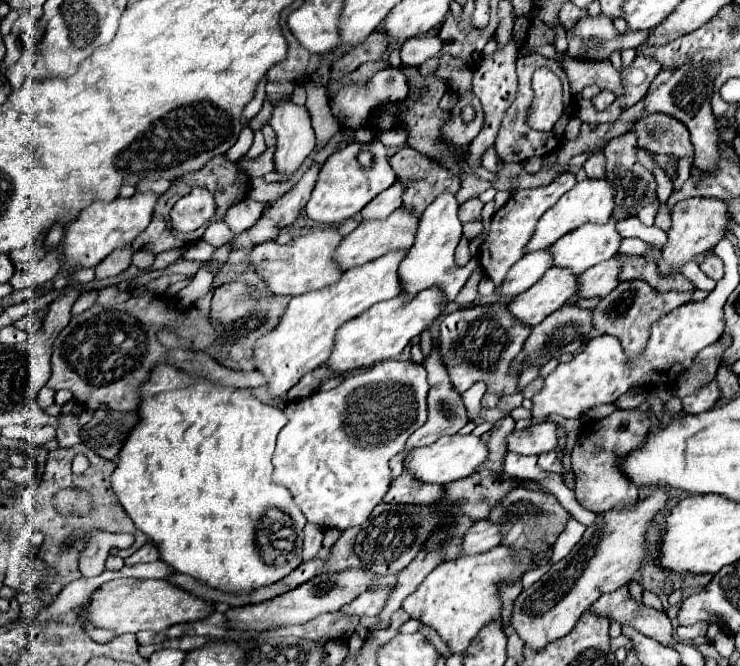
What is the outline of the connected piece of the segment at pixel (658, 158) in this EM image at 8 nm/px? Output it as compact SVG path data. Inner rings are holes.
M649 152L649 156L651 156L651 160L653 160L661 170L665 170L665 168L669 168L669 166L673 166L673 168L677 170L677 158L673 158L671 154L667 156L667 154L651 154L651 152Z

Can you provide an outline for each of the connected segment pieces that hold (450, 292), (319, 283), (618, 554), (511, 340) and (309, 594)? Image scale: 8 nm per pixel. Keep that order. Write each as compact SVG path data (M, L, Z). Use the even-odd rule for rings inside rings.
M441 192L431 206L427 206L425 214L421 216L419 222L419 230L417 230L417 238L409 250L409 254L405 256L405 260L399 266L399 274L401 274L401 282L403 282L403 290L407 300L411 300L417 292L431 288L431 286L443 286L443 292L447 294L449 300L455 300L455 296L459 294L459 290L463 288L463 284L467 282L467 278L479 266L478 260L472 258L464 267L457 267L453 262L453 254L455 248L461 240L461 222L457 218L457 210L459 210L459 202L455 198L453 192Z
M337 228L317 230L305 236L299 236L285 246L279 246L277 242L263 242L255 246L249 254L249 262L257 268L257 272L267 282L267 288L273 294L285 294L285 296L299 296L311 290L325 288L329 284L335 284L341 278L341 268L335 262L335 250L341 244L343 236L337 232Z
M655 488L645 500L637 500L635 506L627 506L627 510L609 510L609 514L597 514L595 522L587 526L583 538L575 544L569 556L553 564L541 580L523 590L515 600L511 626L525 640L525 644L529 644L533 650L541 650L547 642L563 638L601 594L629 584L635 572L641 570L647 554L647 528L667 502L669 496L663 492L663 488Z
M501 302L481 304L473 308L461 308L445 316L441 322L441 336L437 348L443 364L449 372L451 384L457 392L465 392L475 382L485 382L487 392L507 396L521 392L523 398L533 398L543 386L543 378L535 378L525 388L519 388L517 378L511 374L511 362L523 350L525 340L531 334L531 326L525 326L519 318L513 318L509 308Z
M347 568L347 570L337 572L337 574L319 574L311 580L307 580L305 584L301 584L301 586L297 586L297 588L293 588L293 590L273 598L273 600L231 608L225 616L227 616L229 626L233 630L267 630L269 626L303 624L303 622L317 618L319 614L339 610L341 606L353 602L365 590L375 588L377 582L379 582L379 578L373 572L365 572L361 568Z

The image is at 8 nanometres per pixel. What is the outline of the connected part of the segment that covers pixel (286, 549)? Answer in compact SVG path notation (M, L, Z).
M159 362L149 372L149 378L141 384L141 406L137 408L137 414L141 414L141 422L133 426L133 432L129 432L125 446L121 448L117 468L111 474L111 488L117 494L127 516L135 522L135 526L157 544L161 560L171 564L177 572L189 574L197 578L199 582L219 588L223 592L249 592L249 590L273 584L279 578L285 578L289 572L293 572L301 564L301 548L303 548L301 530L307 524L307 520L297 508L297 504L293 502L293 496L289 494L289 490L285 490L285 486L277 486L277 482L273 482L271 478L273 474L271 456L275 450L275 440L277 440L279 430L287 422L281 408L263 404L261 400L253 396L251 388L229 388L229 386L215 384L207 378L189 378L189 374L181 374L177 366Z

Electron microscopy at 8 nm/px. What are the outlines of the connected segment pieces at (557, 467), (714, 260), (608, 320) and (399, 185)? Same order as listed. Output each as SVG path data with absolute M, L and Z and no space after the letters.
M545 452L539 456L539 466L541 470L547 470L547 472L557 472L563 476L563 466L557 462L557 452Z
M709 250L709 252L705 254L705 260L699 264L699 268L701 268L709 278L713 278L713 280L721 280L721 278L723 278L723 262L721 262L721 258L717 258L717 256L713 254L713 250Z
M631 280L631 282L621 282L611 294L607 294L601 304L593 310L593 324L597 330L611 334L621 340L621 346L625 350L625 356L629 360L637 358L641 348L645 348L649 340L649 330L651 324L669 314L673 308L687 304L691 300L691 294L681 294L681 292L665 292L659 294L653 290L647 282L643 280Z
M395 182L389 190L383 190L373 202L369 202L369 206L365 206L365 210L361 210L361 216L365 220L387 218L393 210L397 210L401 206L403 192L405 192L405 184L403 182Z

